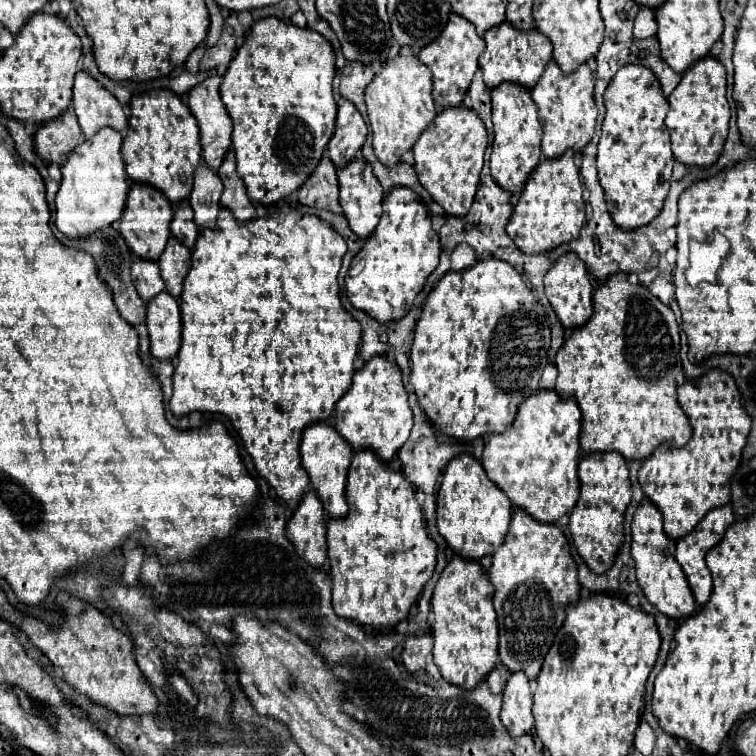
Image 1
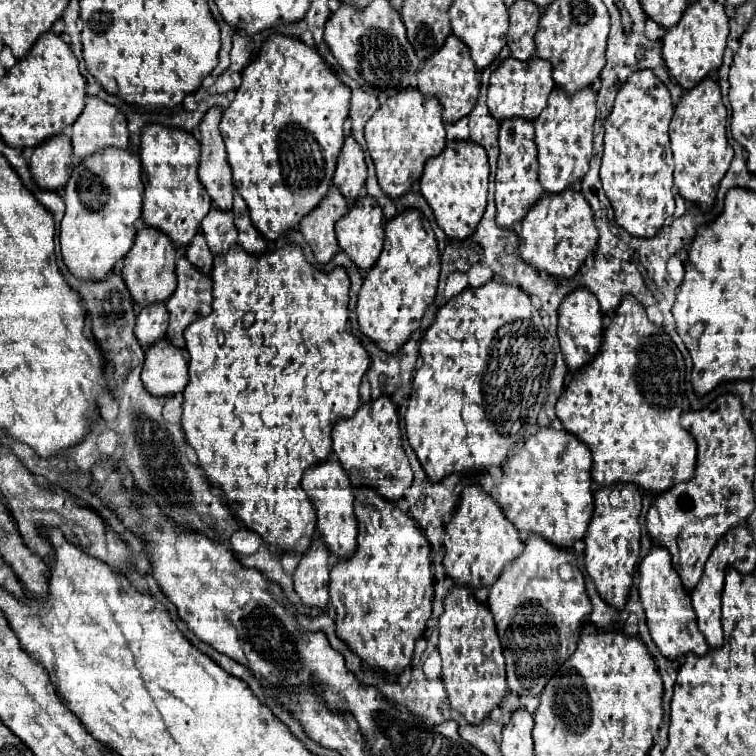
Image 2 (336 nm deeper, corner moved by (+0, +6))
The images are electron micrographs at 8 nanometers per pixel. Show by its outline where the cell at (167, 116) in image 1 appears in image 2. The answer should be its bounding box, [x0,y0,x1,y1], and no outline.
[140,125,212,247]

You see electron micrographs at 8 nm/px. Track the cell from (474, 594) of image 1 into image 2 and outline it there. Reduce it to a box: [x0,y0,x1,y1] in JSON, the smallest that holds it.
[438,587,506,725]

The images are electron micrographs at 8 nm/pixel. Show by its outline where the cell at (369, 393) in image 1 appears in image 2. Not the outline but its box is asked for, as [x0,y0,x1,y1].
[332,397,412,503]

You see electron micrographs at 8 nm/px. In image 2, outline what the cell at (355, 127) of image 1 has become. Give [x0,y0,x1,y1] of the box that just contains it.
[334,137,366,207]

